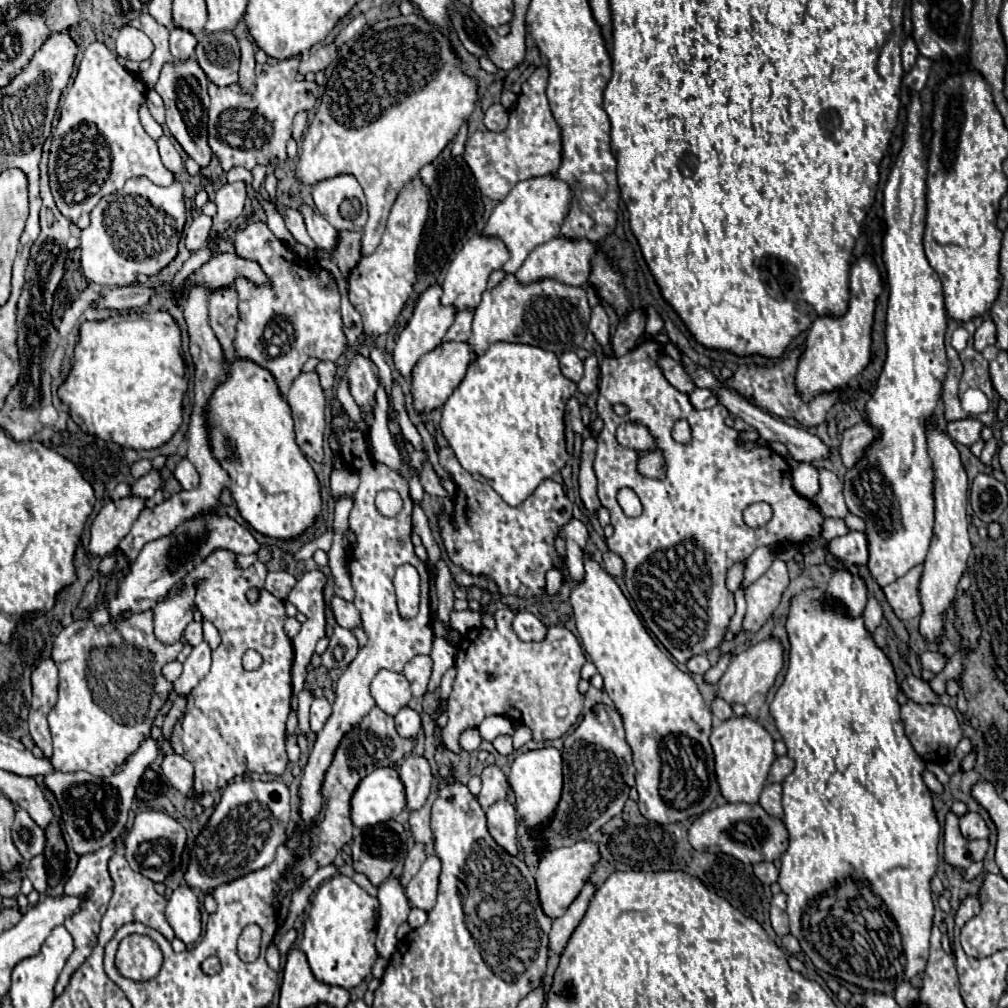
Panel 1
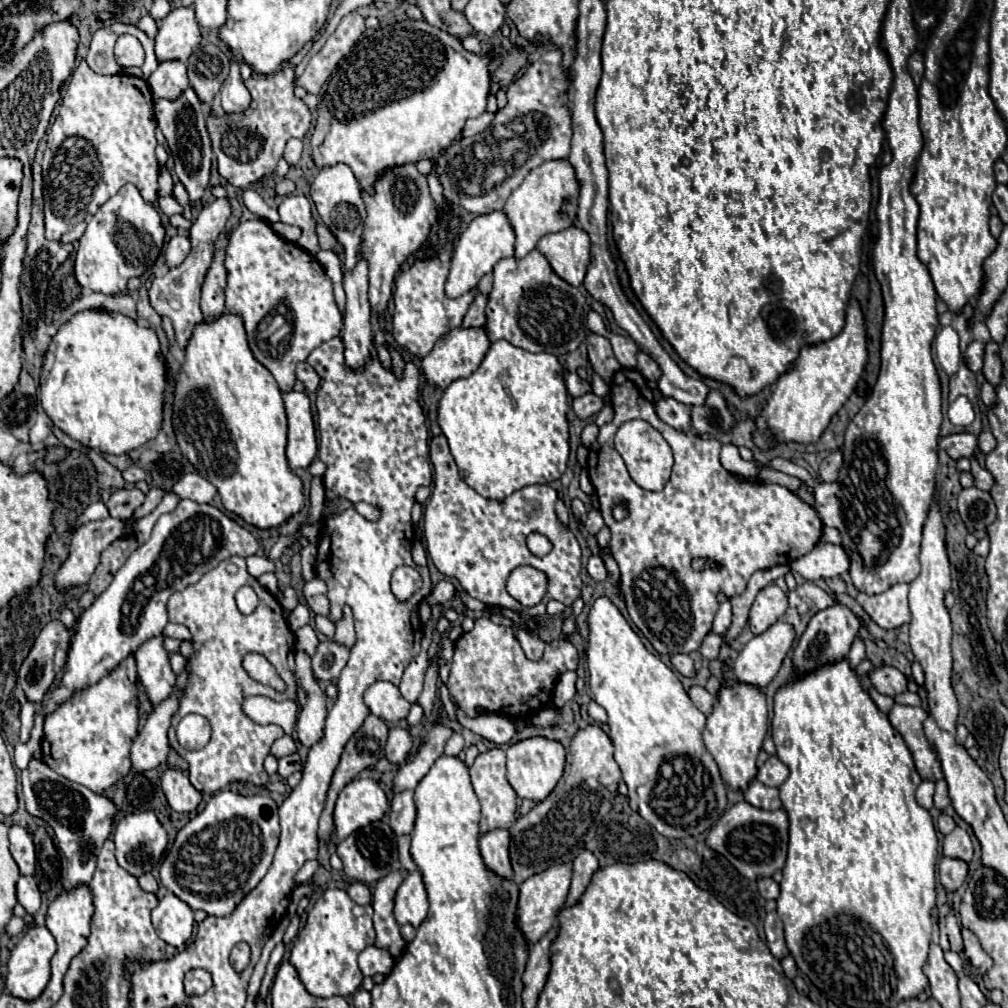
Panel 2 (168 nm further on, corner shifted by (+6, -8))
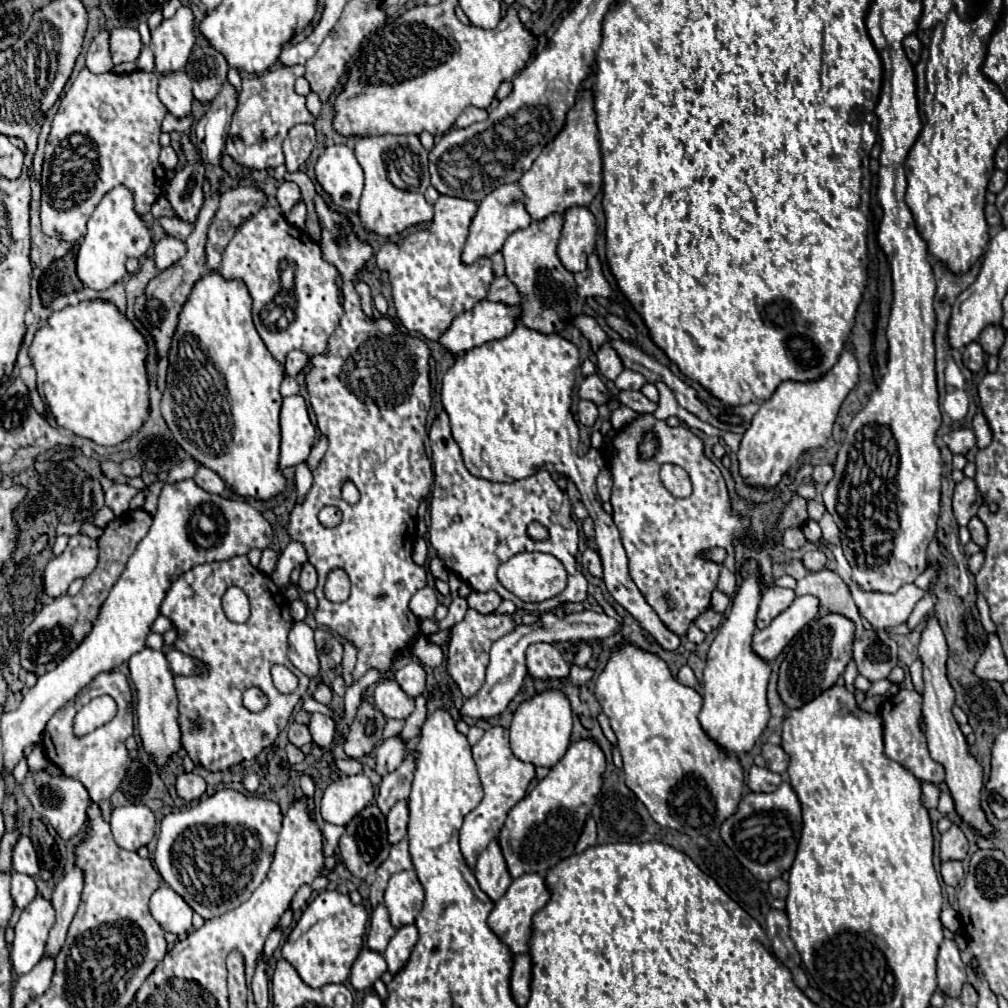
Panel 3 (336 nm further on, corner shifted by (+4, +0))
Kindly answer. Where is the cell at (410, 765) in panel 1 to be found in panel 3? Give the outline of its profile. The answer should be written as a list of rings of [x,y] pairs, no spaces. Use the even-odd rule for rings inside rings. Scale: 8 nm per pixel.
[[[399,801],[387,815],[387,839],[389,839],[389,843],[399,843],[401,839],[405,839],[407,821],[409,821],[407,803]]]

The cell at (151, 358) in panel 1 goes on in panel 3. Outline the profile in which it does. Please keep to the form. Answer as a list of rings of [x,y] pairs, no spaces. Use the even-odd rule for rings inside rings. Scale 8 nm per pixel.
[[[81,301],[77,305],[55,311],[47,323],[35,333],[29,347],[29,359],[37,371],[37,389],[45,399],[47,413],[57,427],[91,439],[99,445],[117,445],[129,439],[145,423],[149,415],[147,371],[145,371],[147,343],[139,331],[125,319],[109,301]]]

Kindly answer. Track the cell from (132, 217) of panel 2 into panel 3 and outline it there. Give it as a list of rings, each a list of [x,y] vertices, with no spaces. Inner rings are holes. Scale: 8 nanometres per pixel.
[[[115,187],[101,199],[101,203],[97,205],[87,223],[87,233],[77,253],[77,275],[83,281],[83,285],[95,291],[105,291],[127,275],[125,261],[129,257],[145,255],[149,245],[151,245],[151,233],[145,227],[143,219],[133,209],[131,191]]]

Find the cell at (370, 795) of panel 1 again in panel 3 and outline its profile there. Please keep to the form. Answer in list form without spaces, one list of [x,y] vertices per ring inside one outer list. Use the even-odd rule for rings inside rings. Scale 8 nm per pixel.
[[[363,773],[341,775],[325,787],[319,813],[333,825],[345,825],[351,821],[351,817],[355,817],[355,813],[363,811],[373,801],[373,797],[373,785]]]

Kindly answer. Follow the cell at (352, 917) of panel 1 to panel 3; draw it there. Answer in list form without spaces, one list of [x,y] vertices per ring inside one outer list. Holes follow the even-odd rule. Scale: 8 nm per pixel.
[[[321,891],[289,933],[285,945],[281,947],[281,955],[295,967],[299,977],[309,987],[345,983],[353,961],[363,949],[365,925],[367,911],[363,905],[353,905],[349,895],[343,895],[339,891]]]

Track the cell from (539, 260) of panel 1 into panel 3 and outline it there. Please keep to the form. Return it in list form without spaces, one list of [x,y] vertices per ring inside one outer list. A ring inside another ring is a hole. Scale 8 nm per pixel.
[[[571,207],[565,213],[565,225],[557,247],[559,259],[567,271],[577,273],[587,267],[587,257],[595,251],[597,223],[587,207]]]

